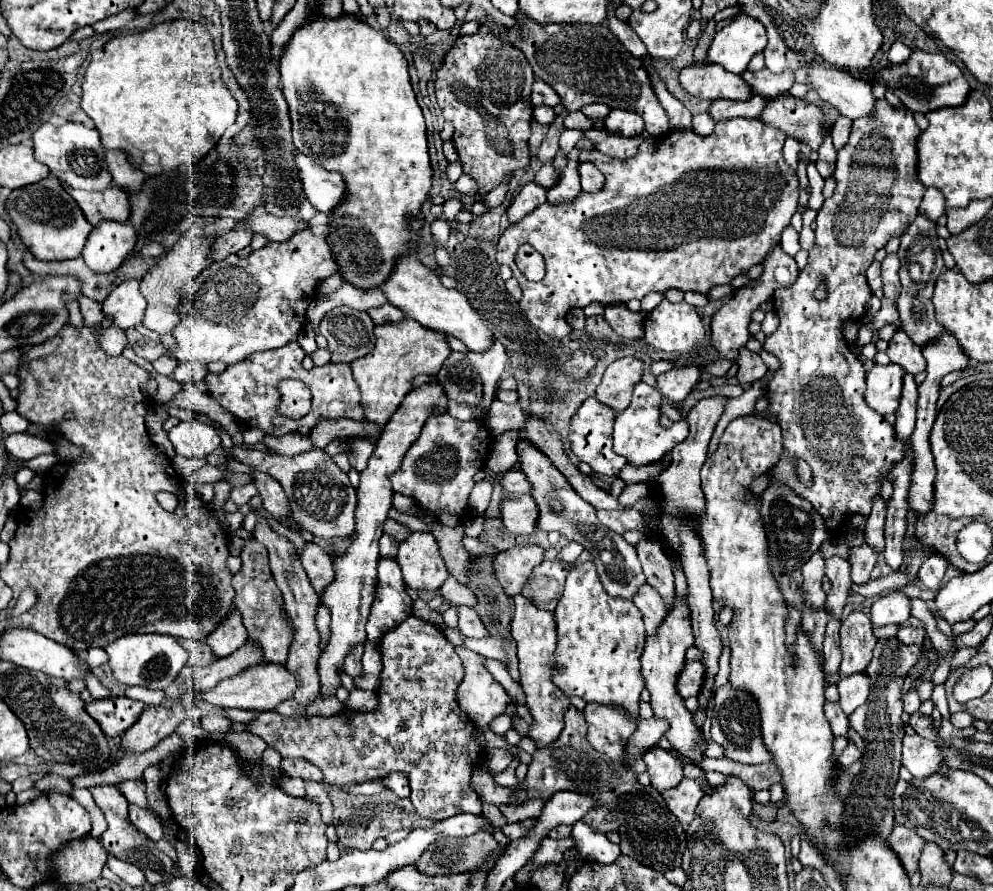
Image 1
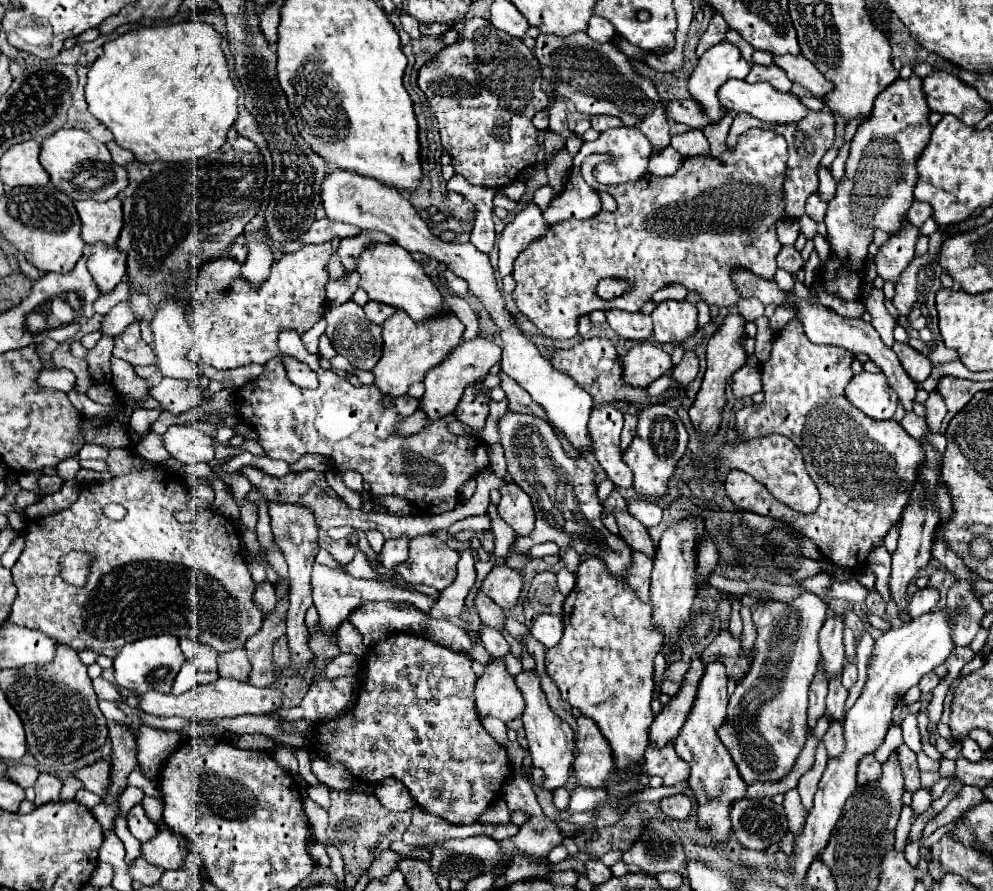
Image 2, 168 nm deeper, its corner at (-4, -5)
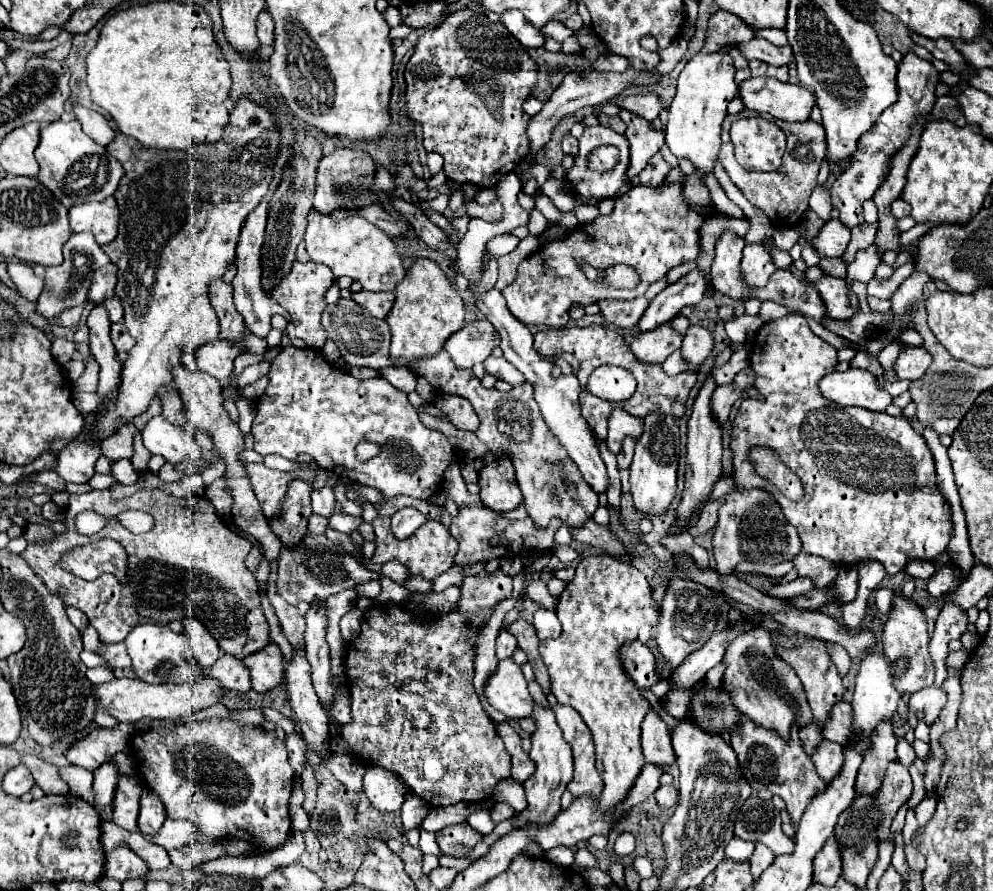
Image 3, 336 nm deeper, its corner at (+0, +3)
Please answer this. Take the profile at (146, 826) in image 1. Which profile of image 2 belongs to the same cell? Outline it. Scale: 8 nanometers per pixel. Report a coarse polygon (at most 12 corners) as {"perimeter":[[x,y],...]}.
{"perimeter":[[142,804],[128,812],[132,836],[146,842],[158,834]]}

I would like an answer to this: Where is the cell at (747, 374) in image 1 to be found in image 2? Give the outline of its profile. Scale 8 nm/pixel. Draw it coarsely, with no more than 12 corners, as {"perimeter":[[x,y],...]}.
{"perimeter":[[742,366],[732,376],[736,398],[762,392],[762,372]]}

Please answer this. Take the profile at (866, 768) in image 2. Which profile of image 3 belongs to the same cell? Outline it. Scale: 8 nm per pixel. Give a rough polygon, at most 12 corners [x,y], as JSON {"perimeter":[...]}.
{"perimeter":[[880,722],[862,754],[856,794],[880,788],[888,762],[896,760],[896,736]]}

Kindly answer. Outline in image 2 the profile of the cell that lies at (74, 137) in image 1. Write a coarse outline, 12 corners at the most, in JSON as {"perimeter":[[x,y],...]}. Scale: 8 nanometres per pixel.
{"perimeter":[[86,130],[44,138],[40,164],[72,200],[106,202],[128,186]]}

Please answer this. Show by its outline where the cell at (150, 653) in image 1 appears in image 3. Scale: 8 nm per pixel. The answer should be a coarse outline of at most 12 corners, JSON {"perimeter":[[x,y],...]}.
{"perimeter":[[140,624],[124,644],[148,684],[200,680],[184,634]]}

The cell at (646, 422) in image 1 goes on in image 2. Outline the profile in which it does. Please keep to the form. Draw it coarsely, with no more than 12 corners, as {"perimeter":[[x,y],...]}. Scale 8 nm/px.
{"perimeter":[[668,404],[638,412],[622,452],[634,490],[666,494],[688,432]]}

